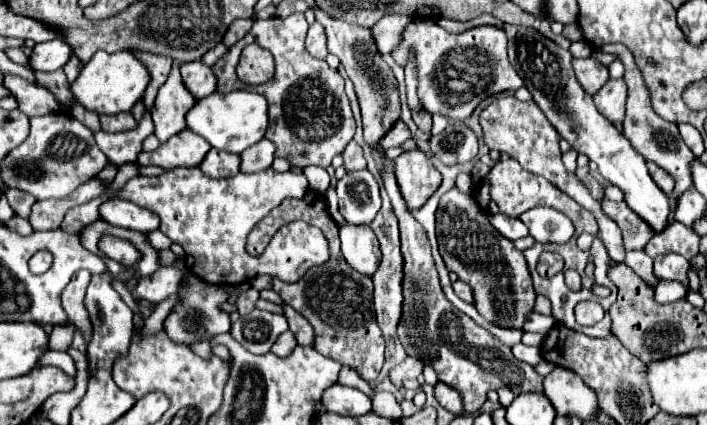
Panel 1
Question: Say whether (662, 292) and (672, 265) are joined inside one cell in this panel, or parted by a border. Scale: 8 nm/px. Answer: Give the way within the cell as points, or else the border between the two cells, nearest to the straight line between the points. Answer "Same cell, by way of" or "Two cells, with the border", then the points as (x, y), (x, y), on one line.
Two cells, with the border (658, 282), (678, 281), (684, 283), (685, 288), (688, 291)

